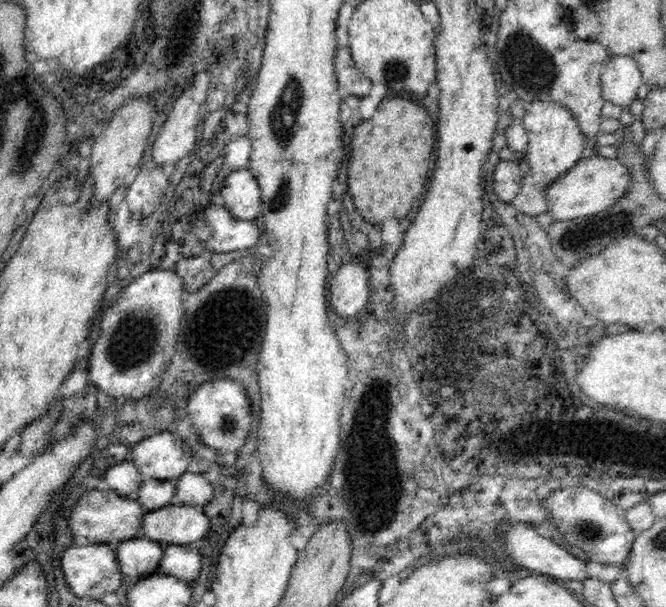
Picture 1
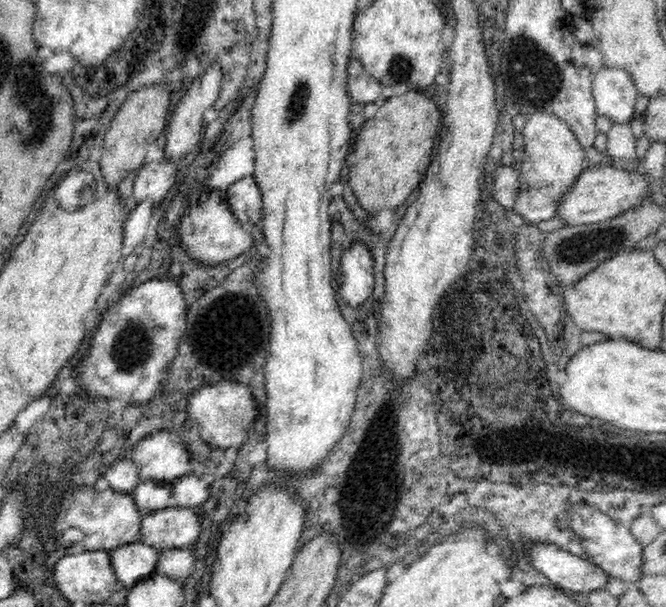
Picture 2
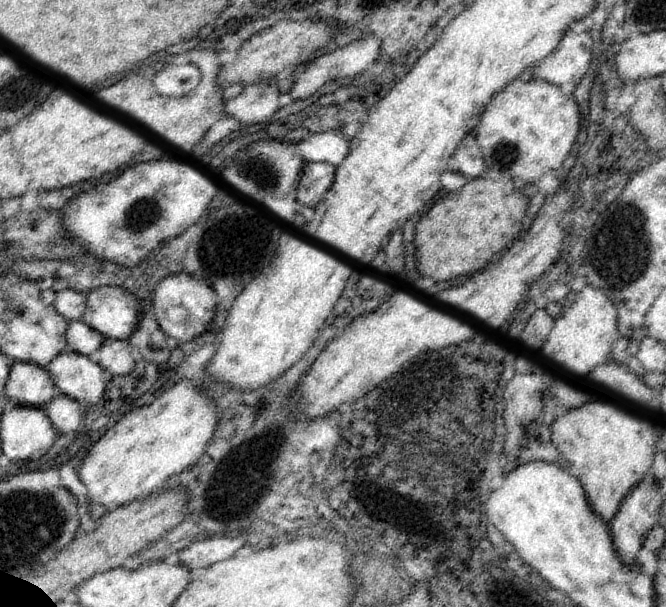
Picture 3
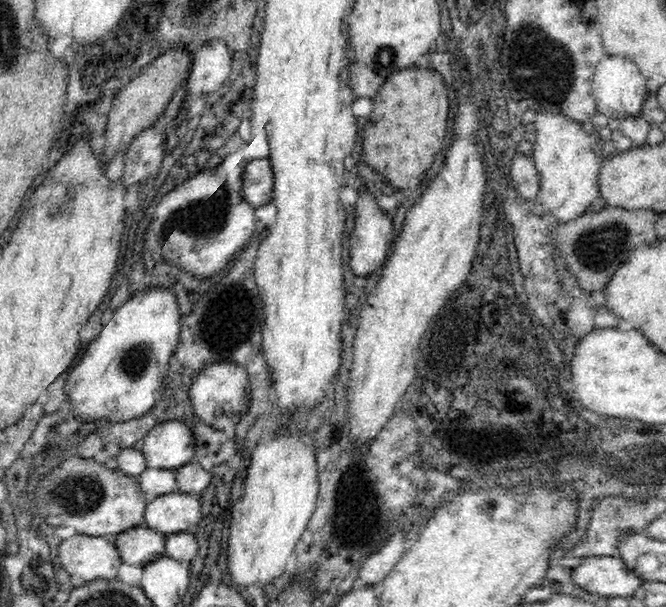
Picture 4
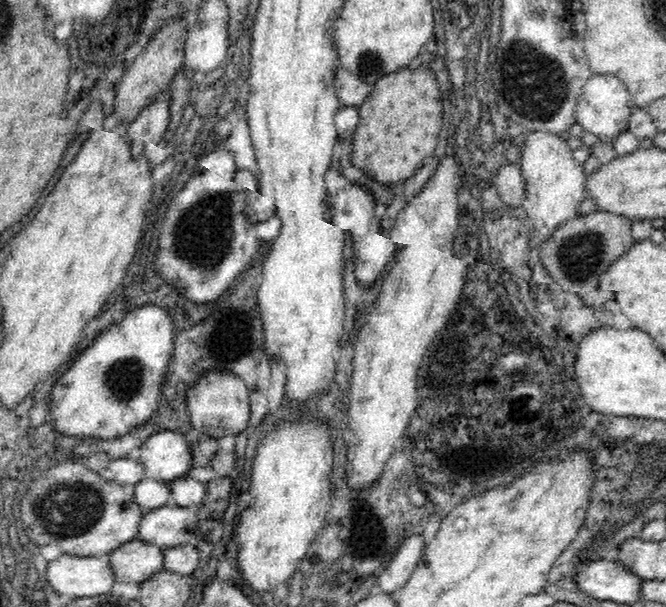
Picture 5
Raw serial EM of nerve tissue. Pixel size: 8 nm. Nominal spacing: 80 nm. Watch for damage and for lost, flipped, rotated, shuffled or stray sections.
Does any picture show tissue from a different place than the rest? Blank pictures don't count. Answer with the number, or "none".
none

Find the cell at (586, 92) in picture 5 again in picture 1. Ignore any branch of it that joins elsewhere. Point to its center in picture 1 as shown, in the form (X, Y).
(621, 79)

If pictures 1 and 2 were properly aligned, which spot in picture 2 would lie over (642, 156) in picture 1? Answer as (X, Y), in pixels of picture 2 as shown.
(641, 164)

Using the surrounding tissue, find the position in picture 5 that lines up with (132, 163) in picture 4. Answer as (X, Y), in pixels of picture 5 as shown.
(151, 156)

